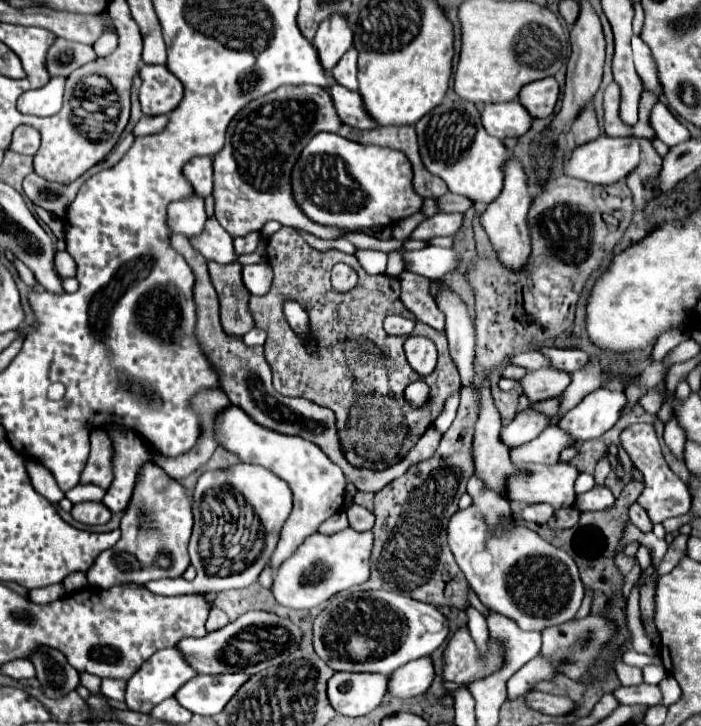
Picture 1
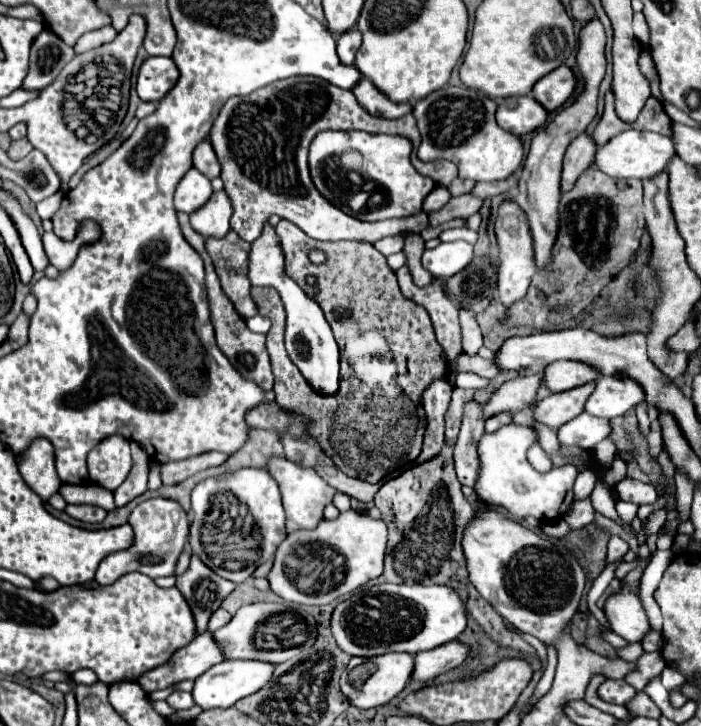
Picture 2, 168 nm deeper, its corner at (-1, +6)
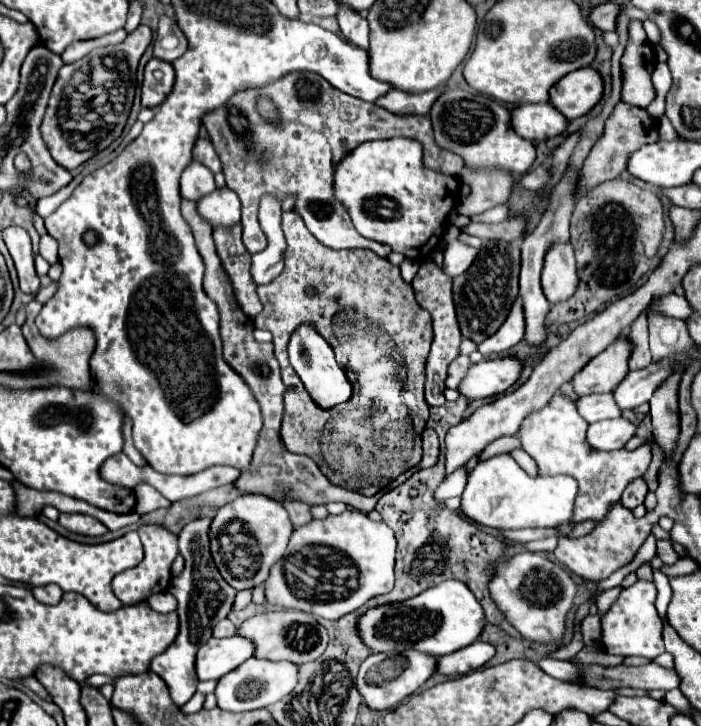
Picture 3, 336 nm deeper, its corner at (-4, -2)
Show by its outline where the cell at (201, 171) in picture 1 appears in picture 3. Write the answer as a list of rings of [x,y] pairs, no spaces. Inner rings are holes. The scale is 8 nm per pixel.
[[[199,138],[197,146],[193,148],[193,158],[201,164],[205,164],[213,174],[219,174],[221,172],[221,162],[219,162],[219,156],[211,144],[211,140],[207,138]]]

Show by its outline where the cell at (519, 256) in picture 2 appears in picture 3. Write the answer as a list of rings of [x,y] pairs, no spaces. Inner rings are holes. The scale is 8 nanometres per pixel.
[[[517,296],[501,328],[493,336],[489,336],[485,342],[479,344],[479,352],[481,354],[489,354],[489,352],[503,354],[511,346],[515,346],[523,338],[523,334],[525,334],[525,314],[521,306],[521,296]]]

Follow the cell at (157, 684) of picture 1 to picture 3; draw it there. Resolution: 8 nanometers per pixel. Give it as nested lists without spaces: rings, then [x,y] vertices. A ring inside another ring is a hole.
[[[241,636],[231,638],[209,638],[205,646],[197,652],[195,668],[197,680],[219,680],[223,674],[237,668],[241,662],[253,656],[253,642]]]

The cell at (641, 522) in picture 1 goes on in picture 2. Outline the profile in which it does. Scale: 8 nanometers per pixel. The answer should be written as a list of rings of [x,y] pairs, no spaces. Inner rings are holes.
[[[624,478],[616,484],[616,490],[620,494],[620,500],[626,502],[634,502],[634,504],[654,504],[656,502],[656,490],[652,484],[644,484],[640,480],[632,480],[632,478]]]

